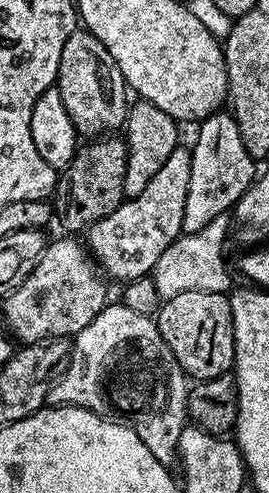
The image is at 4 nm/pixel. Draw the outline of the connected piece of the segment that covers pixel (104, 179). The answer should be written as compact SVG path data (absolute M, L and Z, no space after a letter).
M102 136L86 141L78 149L71 164L60 171L55 191L55 218L62 231L88 231L103 216L111 216L121 202L126 201L123 180L127 176L127 148L124 137Z

